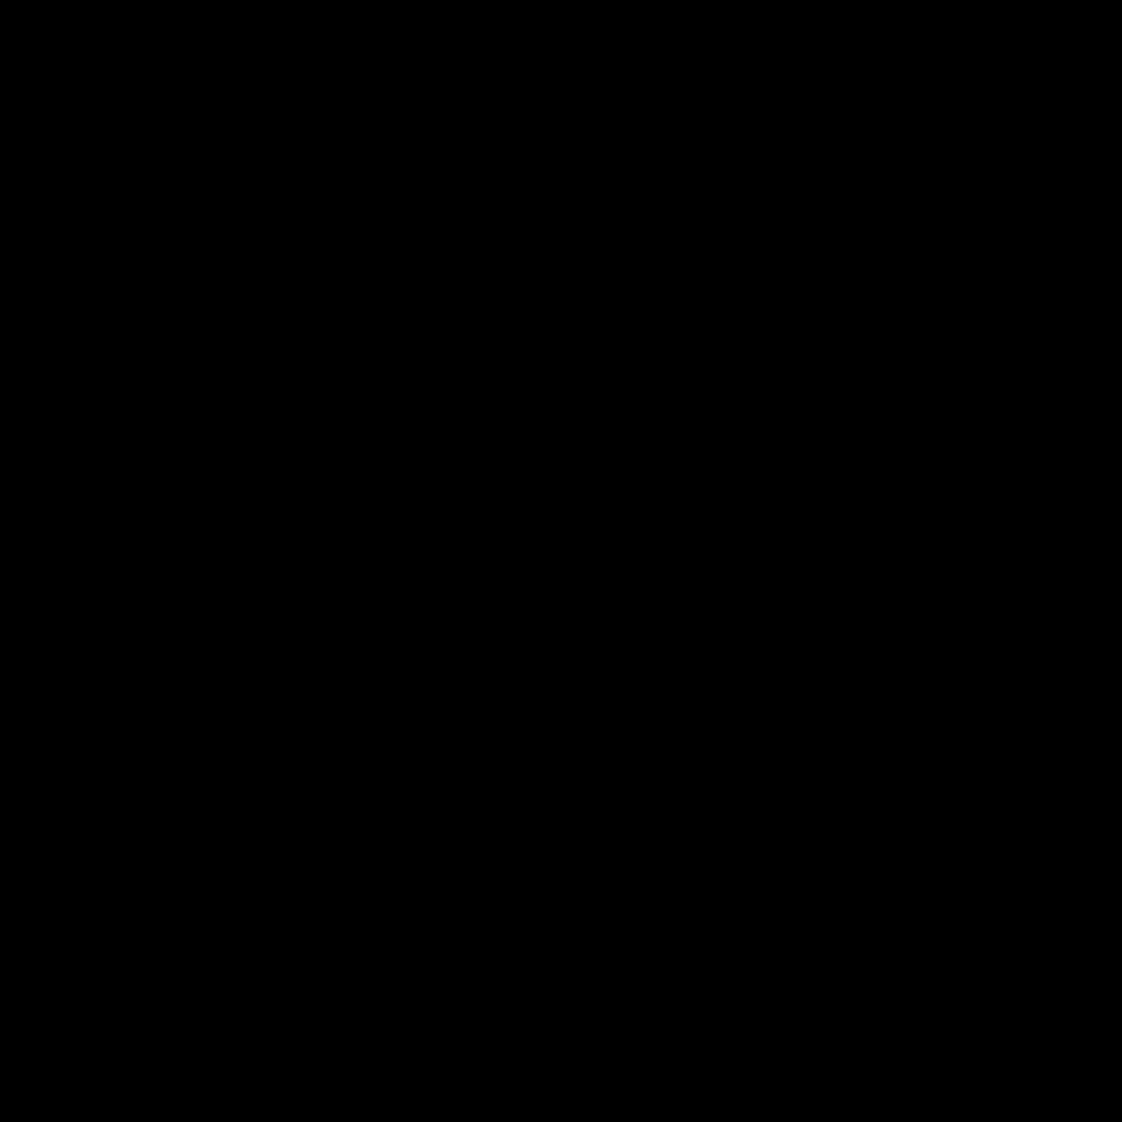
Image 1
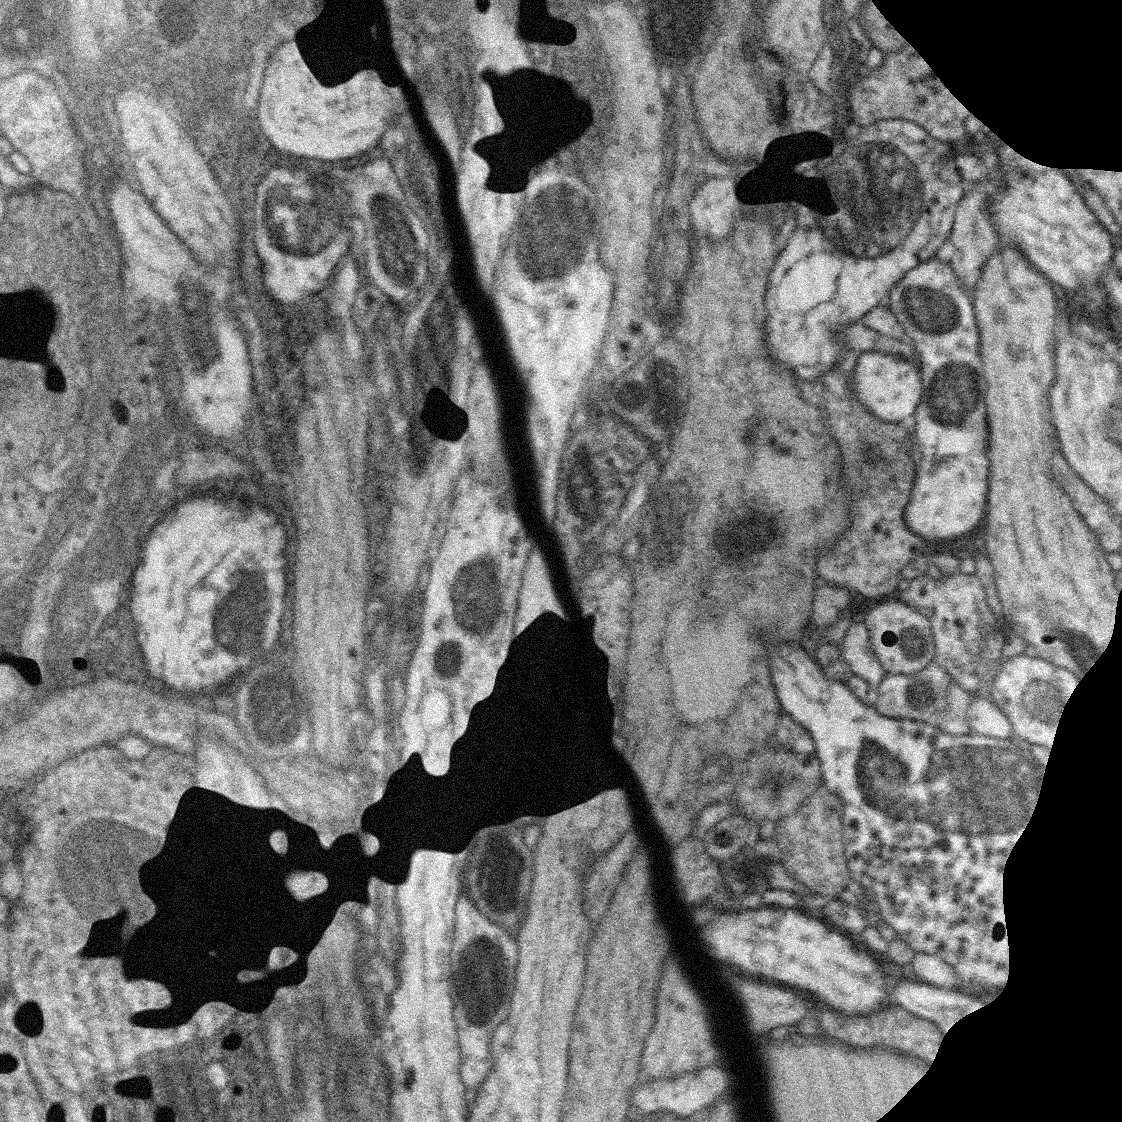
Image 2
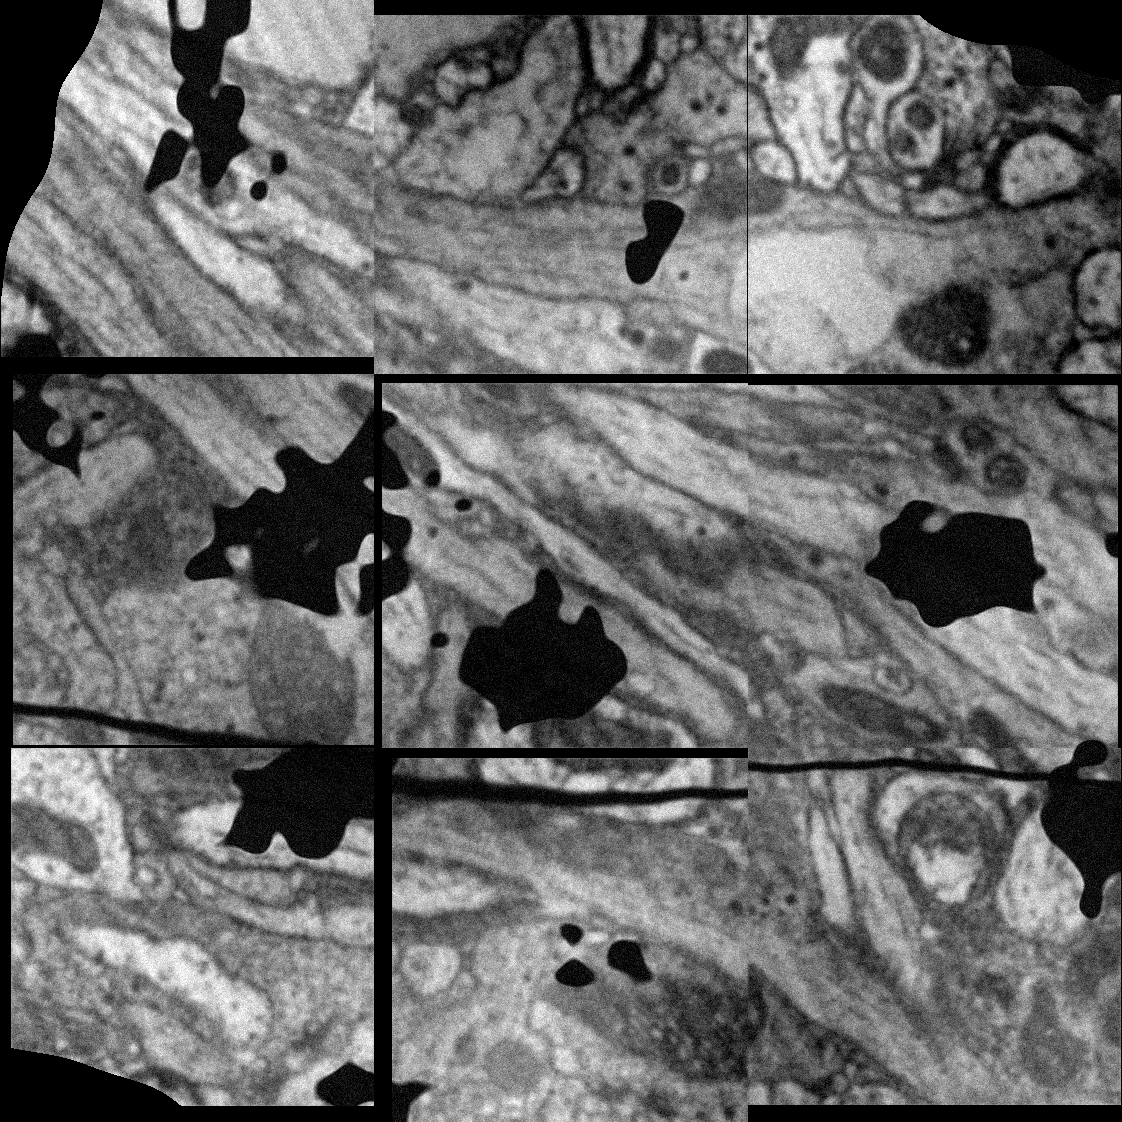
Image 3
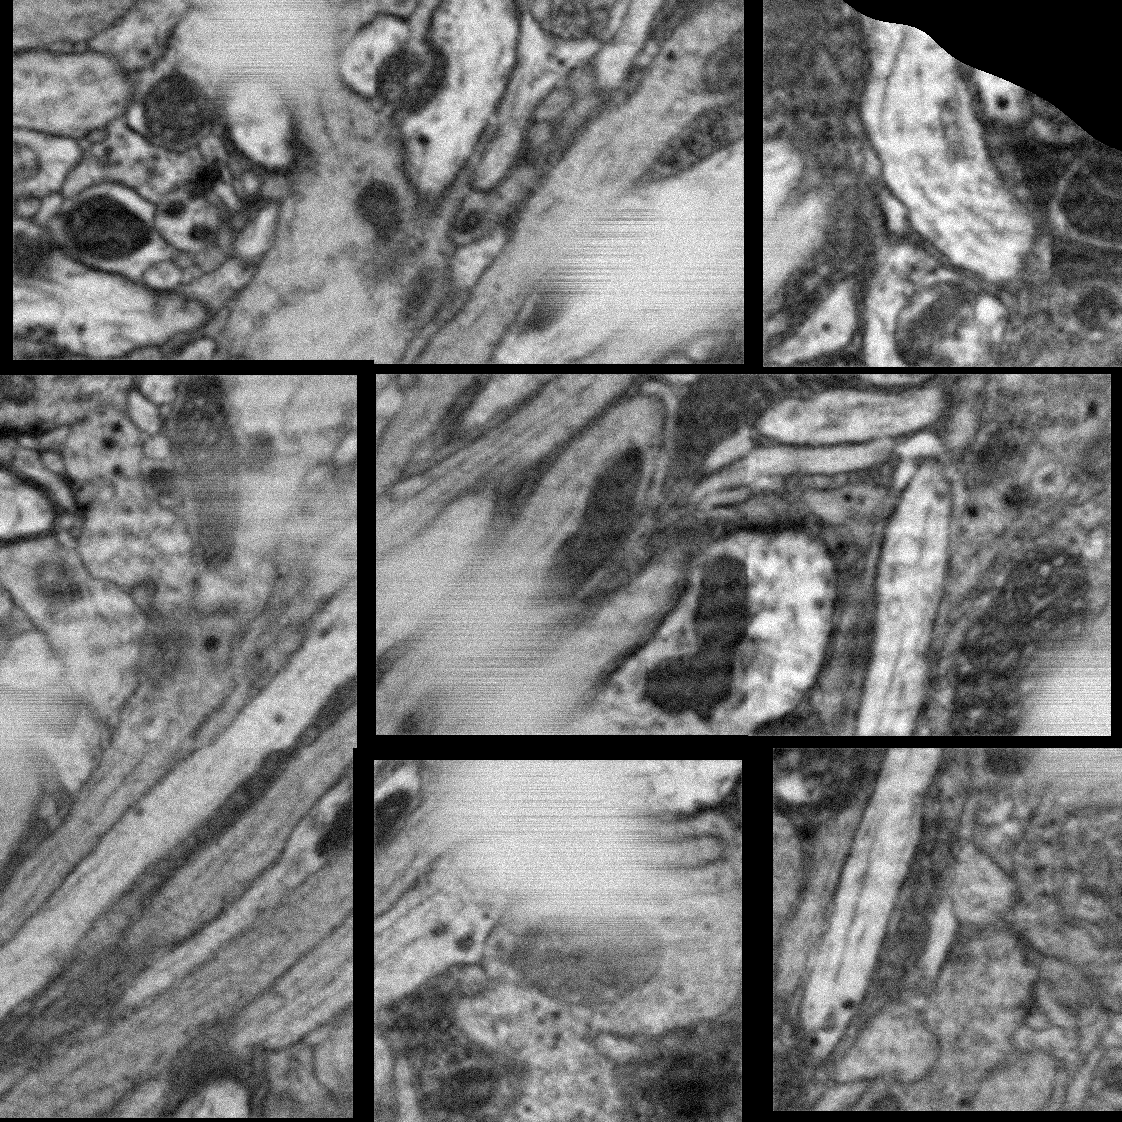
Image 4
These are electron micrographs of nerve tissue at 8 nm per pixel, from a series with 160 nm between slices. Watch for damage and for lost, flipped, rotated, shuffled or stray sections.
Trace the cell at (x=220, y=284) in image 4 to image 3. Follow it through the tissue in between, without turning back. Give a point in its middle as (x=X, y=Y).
(x=887, y=196)

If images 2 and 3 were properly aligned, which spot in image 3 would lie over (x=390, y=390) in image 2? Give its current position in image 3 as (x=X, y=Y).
(x=826, y=732)

